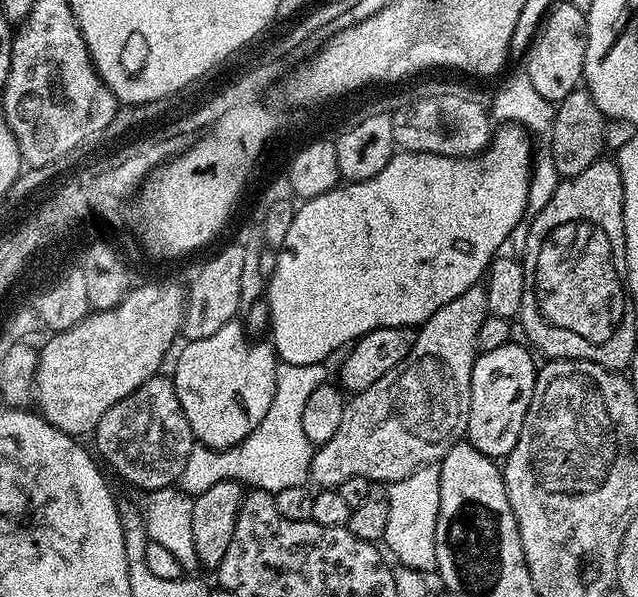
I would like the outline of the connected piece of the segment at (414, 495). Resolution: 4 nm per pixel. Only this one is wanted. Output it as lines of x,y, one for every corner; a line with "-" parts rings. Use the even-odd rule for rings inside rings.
439,463
420,467
414,473
410,473
408,477
402,477
396,483
387,484
390,518
386,520
386,533
382,543
387,554
391,558
393,555
399,566
418,569
425,573
436,571
436,522
438,521
439,484

